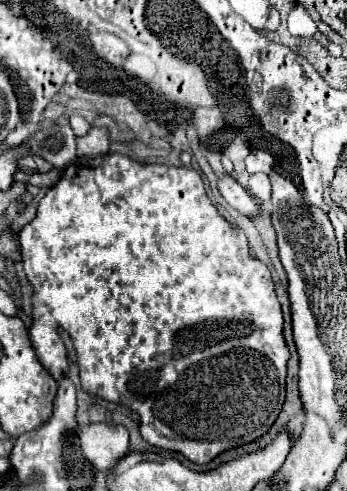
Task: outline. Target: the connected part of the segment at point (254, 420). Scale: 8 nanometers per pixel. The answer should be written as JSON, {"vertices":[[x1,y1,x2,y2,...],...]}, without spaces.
{"vertices":[[108,152,98,158,98,164,84,160,82,164,70,164,62,170,60,180,44,194,38,204,36,218,20,230,20,250,26,278,34,290,32,294,32,328,30,340,40,364,60,380,68,374,68,358,64,342,58,330,66,330,74,342,80,366,80,382,84,392,98,396,108,402,122,404,132,412,140,414,142,438,158,448,174,450,184,454,190,462,208,464,214,456,230,450,238,444,252,442,260,438,274,424,276,416,284,404,284,382,286,382,286,362,290,358,284,336,282,336,282,310,274,292,274,282,270,270,260,262,250,258,246,234,226,222,206,196,204,182,200,174,192,168,176,168,164,164,142,164,120,152]]}

